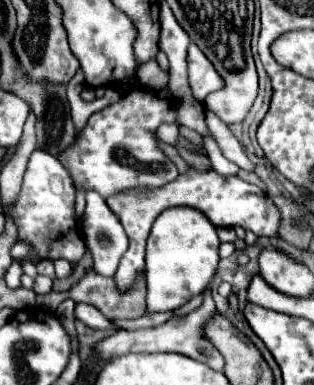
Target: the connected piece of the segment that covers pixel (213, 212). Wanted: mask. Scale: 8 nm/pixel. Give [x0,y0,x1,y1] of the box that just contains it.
[107,168,279,292]

